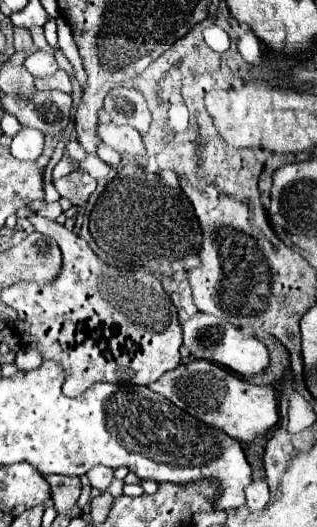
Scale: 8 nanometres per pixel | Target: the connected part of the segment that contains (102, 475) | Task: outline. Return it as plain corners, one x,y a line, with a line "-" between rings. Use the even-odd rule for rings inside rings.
93,466
93,468
87,472
87,478
89,478
89,482
91,482
93,488
105,492
107,486
111,484
111,480
113,480
113,470
107,468
107,466

